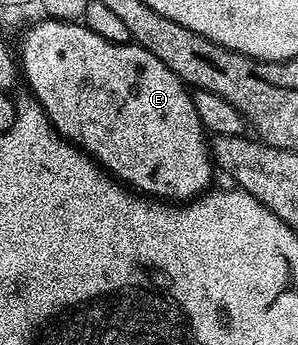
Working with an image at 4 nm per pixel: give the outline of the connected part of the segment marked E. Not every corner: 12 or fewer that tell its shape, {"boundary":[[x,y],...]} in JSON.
{"boundary":[[39,19],[20,72],[127,189],[194,198],[216,165],[156,54]]}

